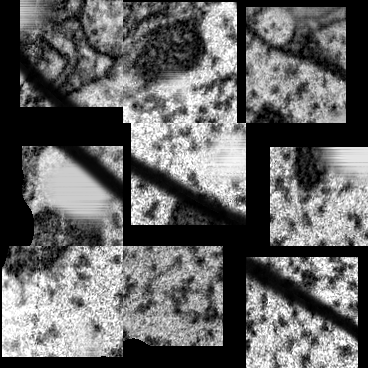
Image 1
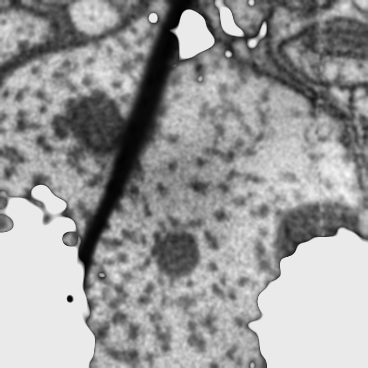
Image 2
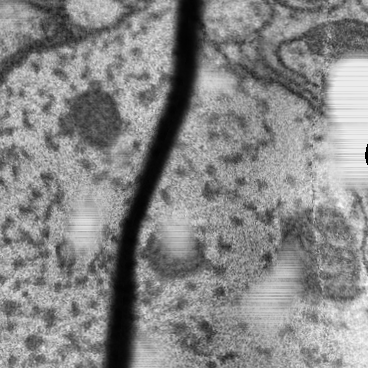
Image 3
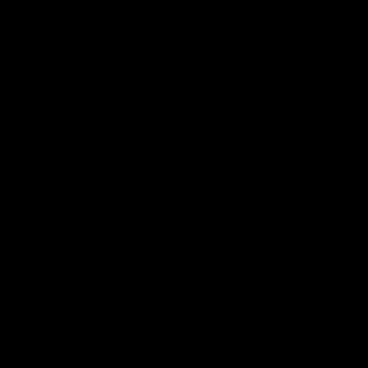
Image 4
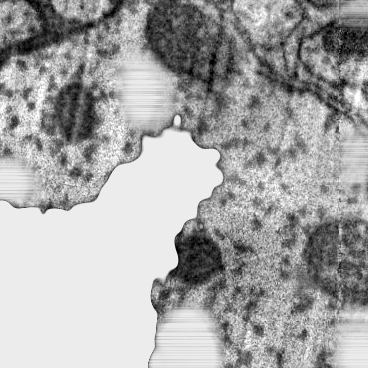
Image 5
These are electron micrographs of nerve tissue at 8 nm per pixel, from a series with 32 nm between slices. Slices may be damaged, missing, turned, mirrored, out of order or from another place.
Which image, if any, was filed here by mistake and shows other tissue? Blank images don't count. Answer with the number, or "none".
none

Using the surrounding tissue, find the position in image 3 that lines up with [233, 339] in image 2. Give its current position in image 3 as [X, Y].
[235, 343]

